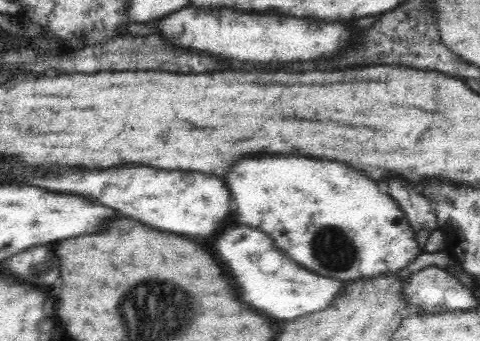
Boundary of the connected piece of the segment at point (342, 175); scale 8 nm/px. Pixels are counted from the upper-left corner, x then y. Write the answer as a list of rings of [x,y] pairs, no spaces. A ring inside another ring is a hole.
[[[243,157],[225,171],[223,183],[229,197],[233,197],[229,201],[235,205],[232,207],[237,217],[234,221],[267,233],[285,255],[321,277],[350,282],[385,272],[399,272],[420,254],[413,230],[397,203],[387,193],[379,191],[377,181],[347,165],[307,157]]]

